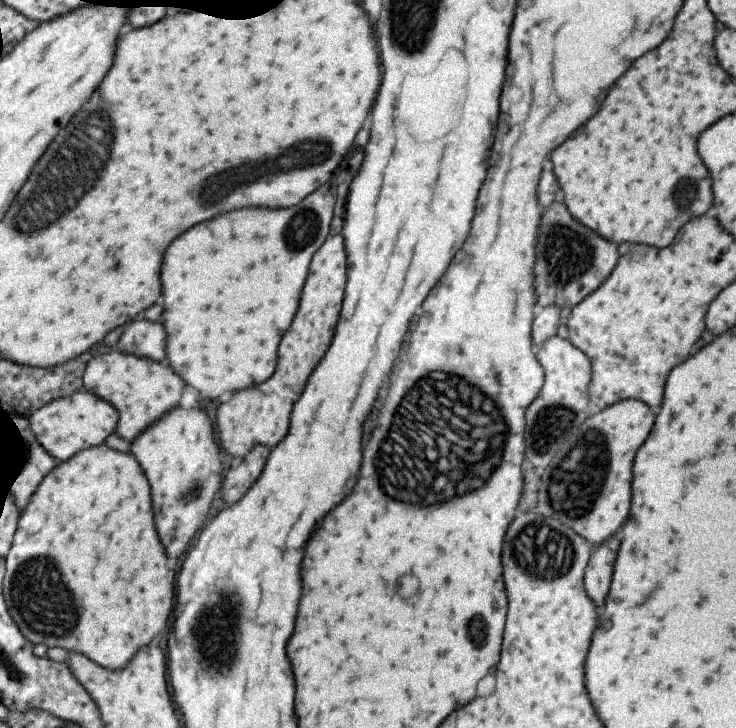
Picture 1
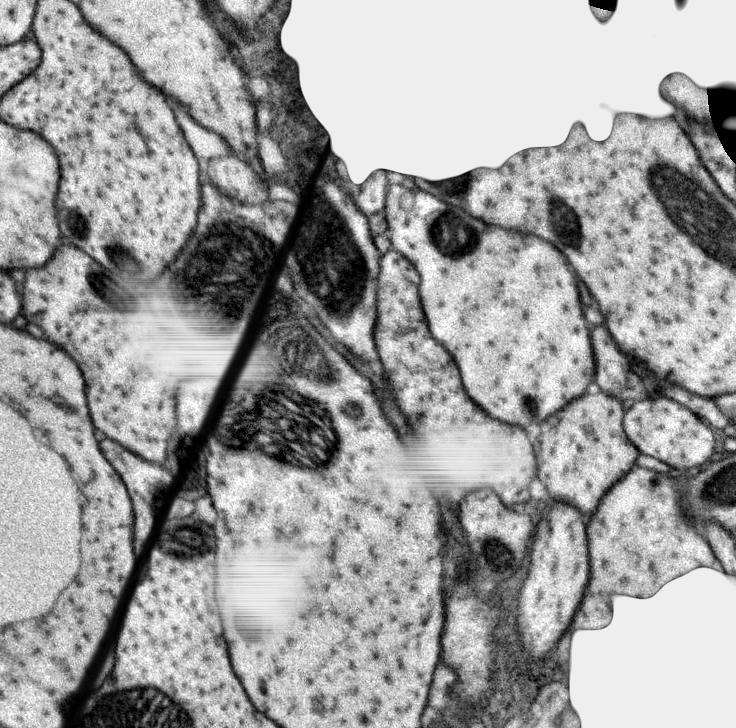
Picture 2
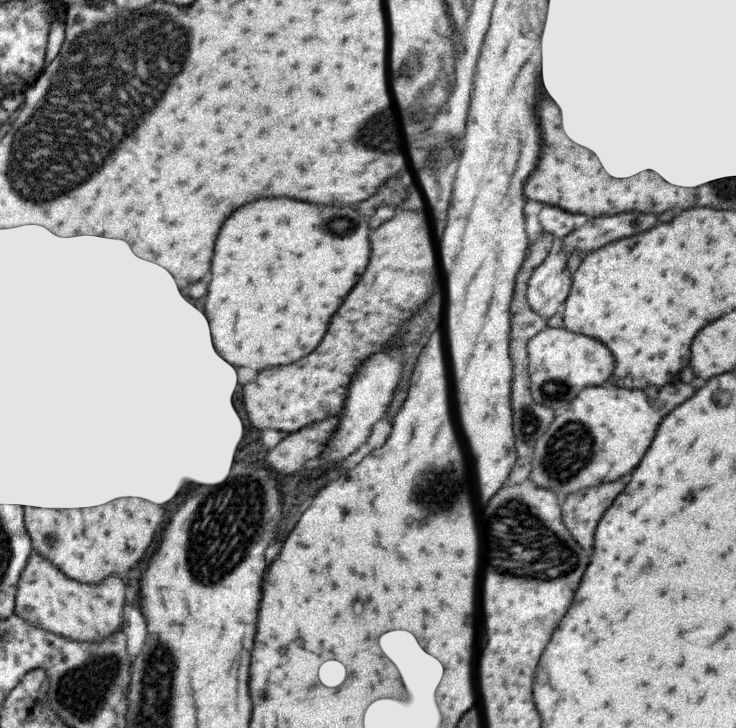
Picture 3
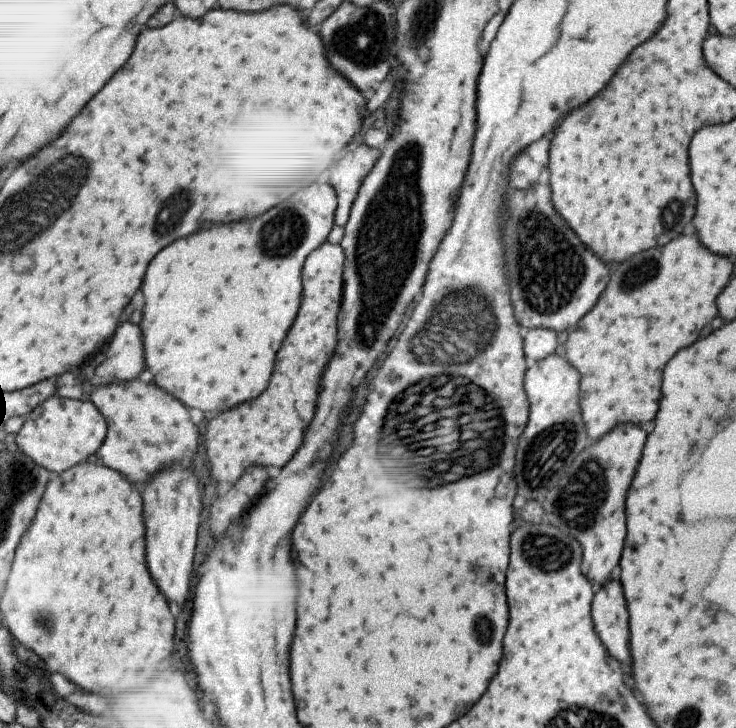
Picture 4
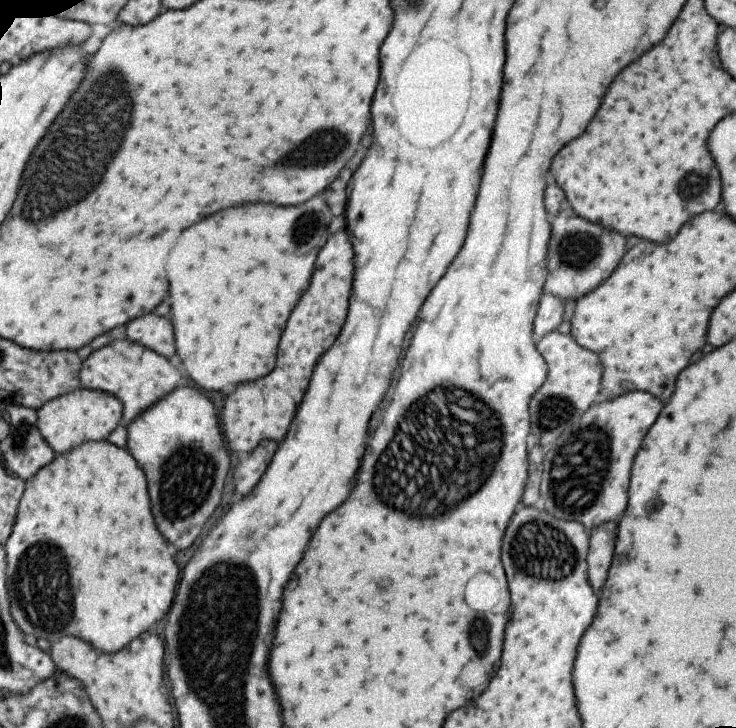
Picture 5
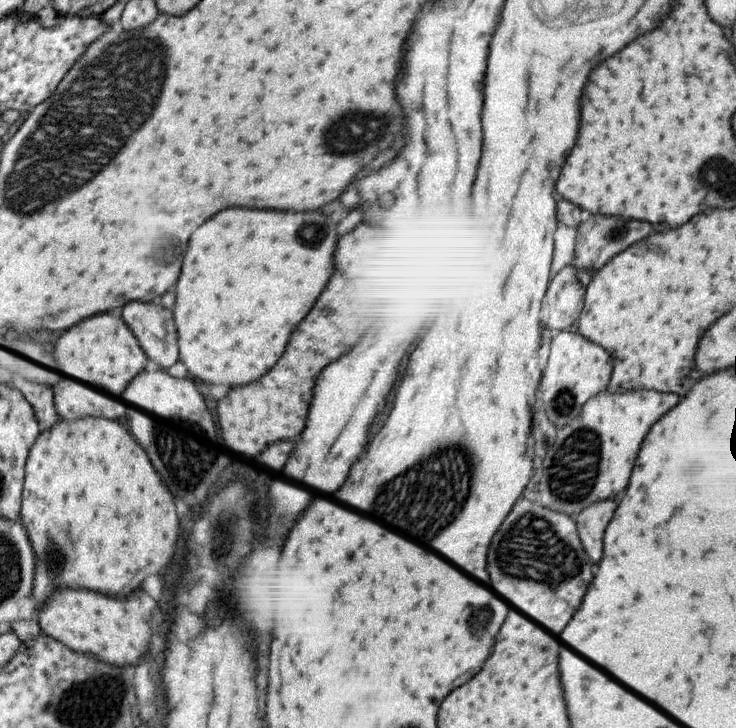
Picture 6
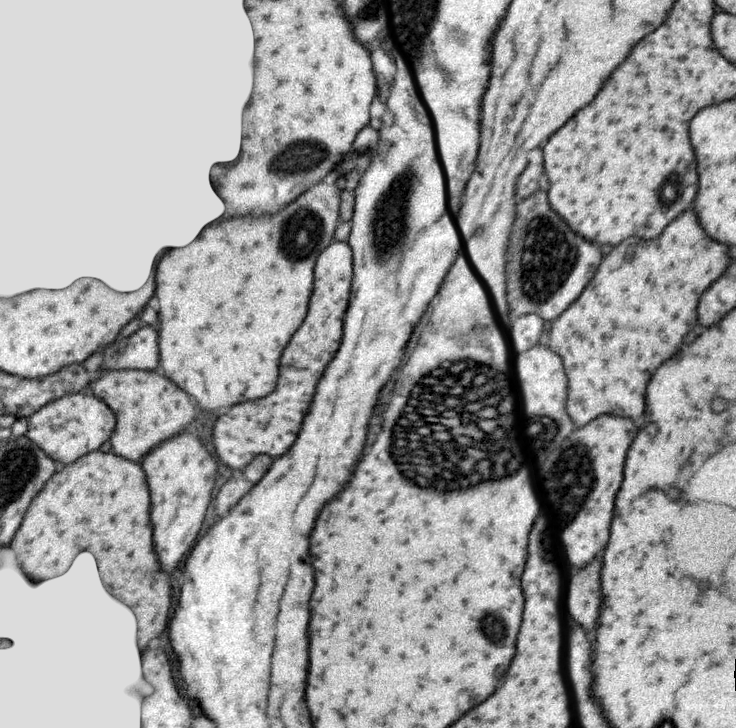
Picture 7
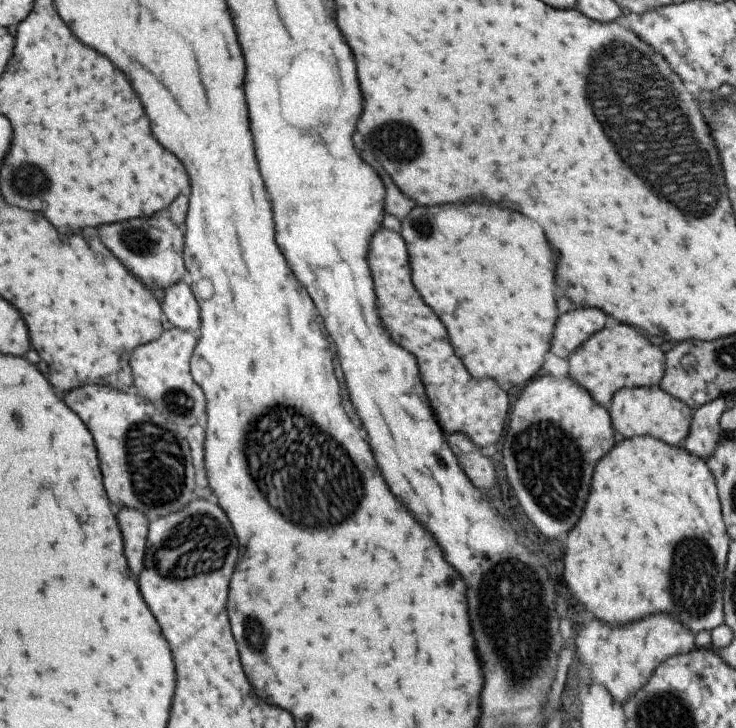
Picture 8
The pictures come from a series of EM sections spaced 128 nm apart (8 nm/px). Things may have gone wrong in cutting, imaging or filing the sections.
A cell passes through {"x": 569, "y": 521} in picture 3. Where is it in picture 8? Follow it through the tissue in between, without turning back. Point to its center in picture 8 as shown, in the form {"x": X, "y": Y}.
{"x": 134, "y": 525}

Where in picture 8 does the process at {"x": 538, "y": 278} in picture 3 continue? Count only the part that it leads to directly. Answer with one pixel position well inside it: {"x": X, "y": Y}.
{"x": 180, "y": 307}

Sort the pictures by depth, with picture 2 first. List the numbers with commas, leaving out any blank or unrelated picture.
2, 4, 7, 1, 5, 8, 6, 3

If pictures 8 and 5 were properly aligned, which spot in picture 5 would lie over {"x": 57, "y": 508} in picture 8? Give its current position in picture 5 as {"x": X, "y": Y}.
{"x": 678, "y": 508}

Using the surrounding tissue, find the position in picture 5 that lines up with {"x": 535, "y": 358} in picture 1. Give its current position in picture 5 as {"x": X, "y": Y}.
{"x": 535, "y": 358}

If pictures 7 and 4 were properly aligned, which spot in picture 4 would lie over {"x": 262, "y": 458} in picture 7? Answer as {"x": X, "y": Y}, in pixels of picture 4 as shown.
{"x": 259, "y": 456}

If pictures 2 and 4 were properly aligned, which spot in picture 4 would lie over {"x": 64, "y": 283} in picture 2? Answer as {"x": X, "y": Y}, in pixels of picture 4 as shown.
{"x": 684, "y": 280}

